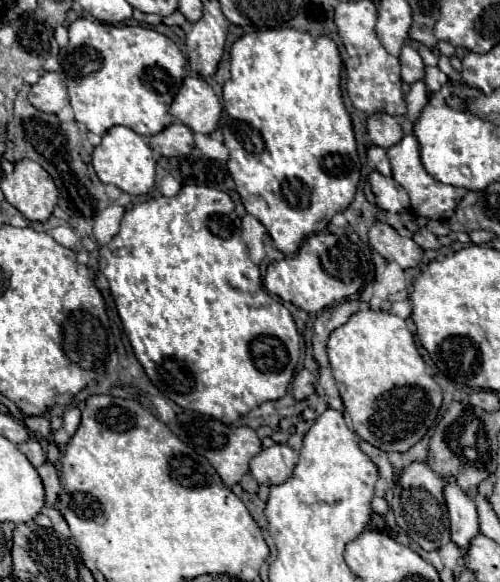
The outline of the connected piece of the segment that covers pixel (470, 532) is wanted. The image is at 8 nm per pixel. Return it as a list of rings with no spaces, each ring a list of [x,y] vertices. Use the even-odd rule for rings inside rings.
[[[447,479],[445,483],[447,483],[445,501],[449,507],[449,519],[451,519],[451,539],[465,555],[471,541],[479,533],[477,509],[473,507],[473,501],[467,497],[467,493],[455,485],[455,479]]]

